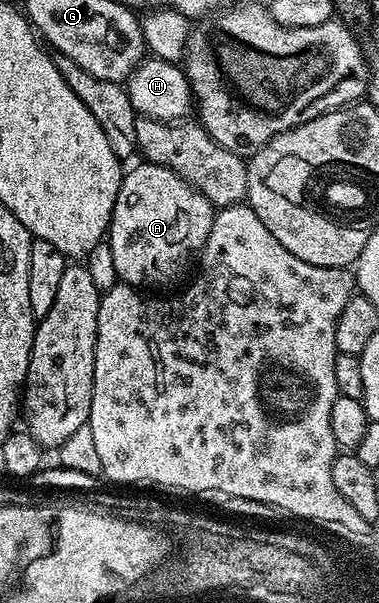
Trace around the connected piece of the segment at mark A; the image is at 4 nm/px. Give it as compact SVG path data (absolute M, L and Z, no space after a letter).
M142 161L140 165L133 166L130 170L128 167L122 173L121 183L119 184L119 196L115 196L115 208L111 212L107 241L111 248L111 256L115 259L115 272L118 279L127 286L136 286L138 288L146 288L145 286L173 286L188 272L189 265L192 262L194 265L195 259L207 244L207 236L211 236L211 224L213 223L215 207L207 200L207 196L203 196L191 183L180 178L171 168L147 161Z

